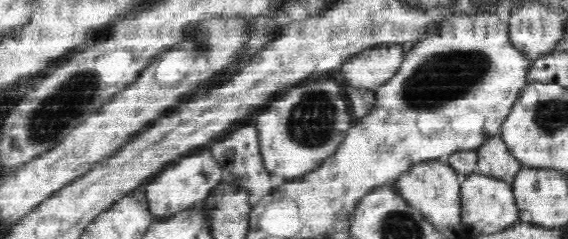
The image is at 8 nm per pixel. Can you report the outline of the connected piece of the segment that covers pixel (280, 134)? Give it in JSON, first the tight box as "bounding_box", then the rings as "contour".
{"bounding_box":[255,79,352,179],"contour":[[[336,79],[302,81],[282,95],[276,94],[276,99],[267,103],[255,124],[259,131],[260,151],[270,173],[299,179],[334,155],[352,127],[352,109],[346,92],[346,87],[340,87]]]}

